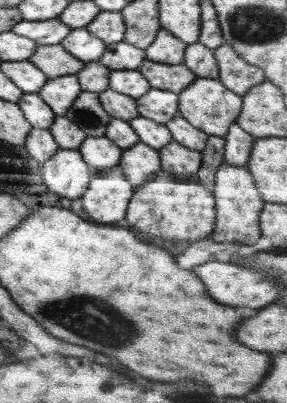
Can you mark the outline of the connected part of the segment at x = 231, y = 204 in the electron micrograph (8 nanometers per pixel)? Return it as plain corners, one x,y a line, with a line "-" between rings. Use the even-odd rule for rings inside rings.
225,162
217,167
215,185
211,190
216,198
217,232
213,232
213,236
209,236
209,238
218,243
239,243
251,246
262,235
259,219
265,202
254,178
246,167

